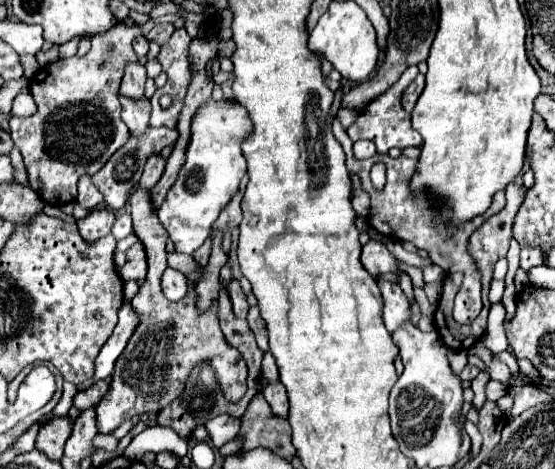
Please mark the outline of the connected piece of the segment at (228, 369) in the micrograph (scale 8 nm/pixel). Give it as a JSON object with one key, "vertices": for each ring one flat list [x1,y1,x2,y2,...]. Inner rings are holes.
{"vertices":[[150,191,134,193,130,199,130,207,134,233,144,243,148,255,148,275,146,281,140,285,138,295,132,299,132,309,138,315,138,325,126,349,116,361,116,369,112,375,110,391,106,391,106,399,102,399,102,403,98,403,96,407,98,433,110,433,126,419,144,413,158,413,162,411,162,407,168,407,174,399,178,399,178,395,182,395,186,379,194,367,212,367,222,395,232,403,242,399,248,387,246,361,234,347,226,343,222,335,218,319,218,299,214,299,206,311,200,311,196,305,194,289,178,303,172,303,162,295,160,277,166,269,168,233,150,205]]}

